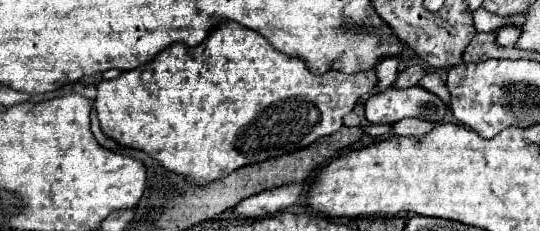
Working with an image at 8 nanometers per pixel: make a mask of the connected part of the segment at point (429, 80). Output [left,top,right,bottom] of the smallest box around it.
[420,72,450,104]

